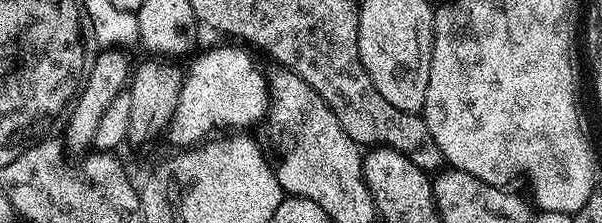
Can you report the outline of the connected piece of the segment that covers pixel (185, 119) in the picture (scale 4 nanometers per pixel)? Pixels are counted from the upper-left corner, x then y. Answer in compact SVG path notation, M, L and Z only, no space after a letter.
M235 46L239 48L211 48L208 52L203 52L199 57L196 58L195 61L191 64L191 69L188 67L186 69L185 75L183 77L183 85L181 86L181 94L177 98L177 110L173 110L173 118L171 119L170 126L165 131L166 139L171 139L173 143L176 144L176 149L186 150L189 148L194 148L206 141L208 138L214 137L216 135L215 132L218 128L227 128L223 130L247 130L247 127L250 124L255 124L264 119L268 115L269 112L269 80L268 77L263 77L263 72L261 69L255 65L255 60L250 56L252 53L248 51L246 47L243 46Z

